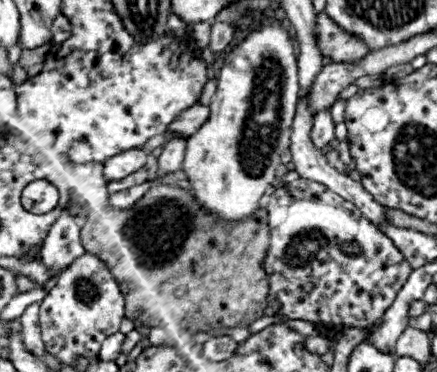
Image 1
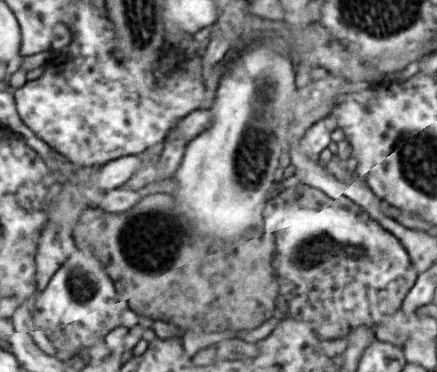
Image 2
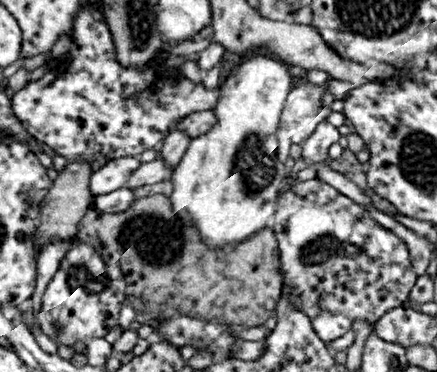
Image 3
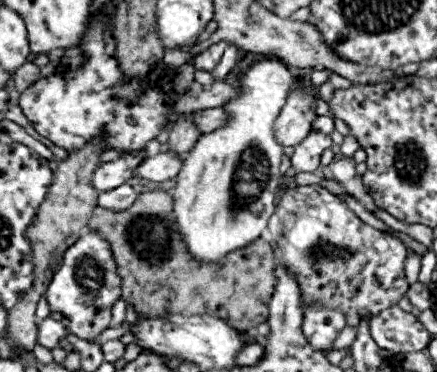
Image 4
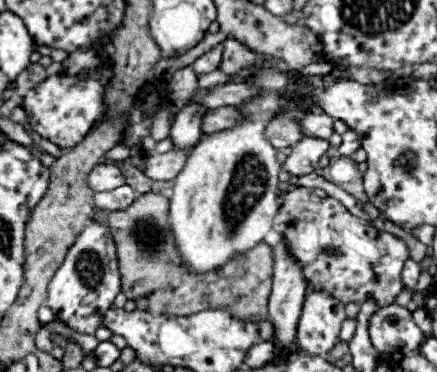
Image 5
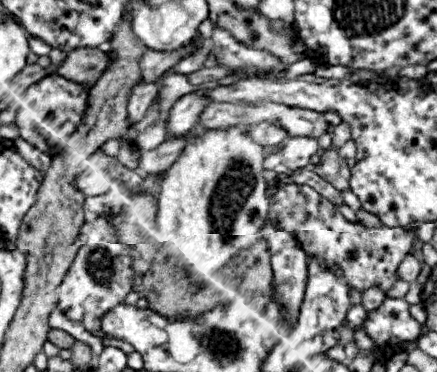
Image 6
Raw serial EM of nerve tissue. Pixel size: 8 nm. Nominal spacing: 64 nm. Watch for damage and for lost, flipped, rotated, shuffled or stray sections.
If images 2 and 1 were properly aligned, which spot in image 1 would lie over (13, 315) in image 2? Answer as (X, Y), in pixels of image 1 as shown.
(21, 316)

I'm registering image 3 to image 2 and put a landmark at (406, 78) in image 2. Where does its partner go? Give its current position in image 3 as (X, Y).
(416, 73)

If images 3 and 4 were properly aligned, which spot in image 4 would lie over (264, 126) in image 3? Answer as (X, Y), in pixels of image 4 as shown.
(269, 123)

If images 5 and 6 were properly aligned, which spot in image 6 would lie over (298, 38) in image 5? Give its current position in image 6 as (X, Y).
(288, 37)

